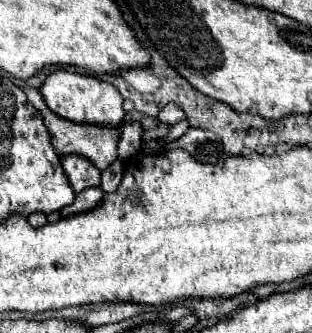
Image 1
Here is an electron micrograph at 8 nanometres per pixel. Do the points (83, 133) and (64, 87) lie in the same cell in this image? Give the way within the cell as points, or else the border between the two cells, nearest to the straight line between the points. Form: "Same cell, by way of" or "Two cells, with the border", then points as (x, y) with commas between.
Two cells, with the border (39, 89), (46, 106), (54, 114), (62, 118), (72, 122), (107, 124), (108, 126), (121, 127)

